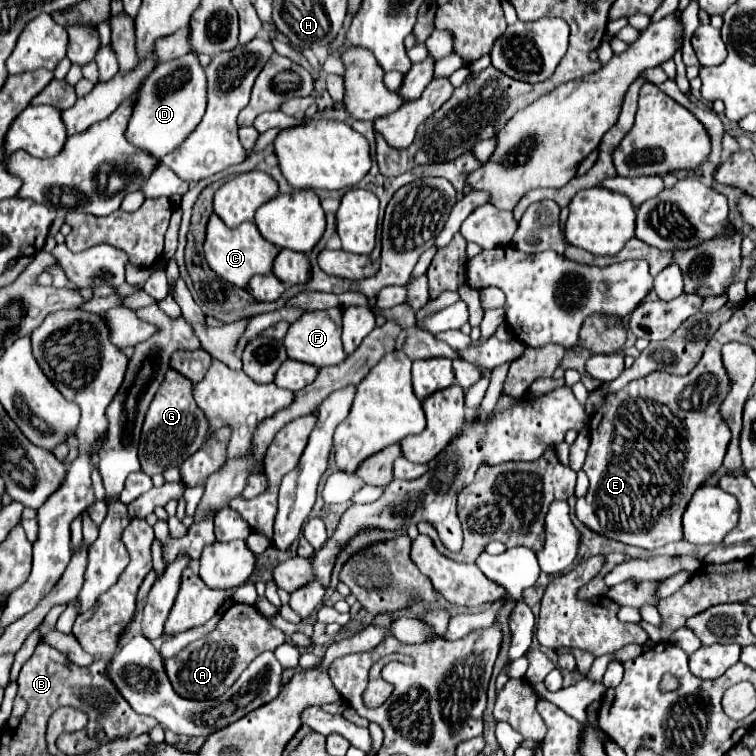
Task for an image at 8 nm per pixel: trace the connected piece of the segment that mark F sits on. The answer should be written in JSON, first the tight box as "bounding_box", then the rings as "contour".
{"bounding_box":[284,308,346,368],"contour":[[[326,308],[326,310],[306,312],[302,318],[292,322],[284,338],[284,346],[292,360],[300,360],[316,368],[326,368],[326,366],[336,366],[346,360],[346,352],[344,352],[340,336],[342,336],[342,310]]]}

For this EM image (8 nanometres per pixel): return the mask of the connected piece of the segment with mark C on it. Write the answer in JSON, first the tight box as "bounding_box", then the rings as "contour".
{"bounding_box":[204,214,280,288],"contour":[[[216,214],[210,216],[208,230],[206,230],[206,242],[204,242],[204,256],[210,264],[210,268],[220,278],[228,280],[230,284],[236,284],[238,288],[244,288],[252,276],[270,274],[278,252],[280,252],[280,248],[270,244],[268,240],[264,240],[254,222],[244,222],[238,228],[230,230]]]}

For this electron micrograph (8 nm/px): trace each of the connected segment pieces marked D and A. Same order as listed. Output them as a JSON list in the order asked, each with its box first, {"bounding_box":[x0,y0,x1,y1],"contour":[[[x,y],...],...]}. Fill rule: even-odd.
[{"bounding_box":[126,54,206,160],"contour":[[[186,54],[182,58],[164,62],[144,80],[144,84],[138,90],[132,116],[126,126],[126,140],[136,148],[148,152],[154,160],[162,160],[168,152],[176,150],[190,136],[190,132],[194,132],[194,128],[202,120],[204,110],[206,110],[206,74],[198,64],[196,54]]]},{"bounding_box":[164,604,286,700],"contour":[[[232,604],[224,612],[214,632],[188,644],[182,652],[168,658],[164,666],[174,690],[180,696],[192,700],[212,700],[220,698],[260,652],[276,650],[284,642],[286,642],[284,632],[274,628],[254,606]]]}]

